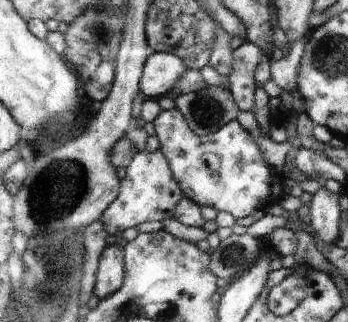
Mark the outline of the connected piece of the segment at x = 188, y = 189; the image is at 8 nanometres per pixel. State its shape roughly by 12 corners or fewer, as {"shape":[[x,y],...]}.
{"shape":[[154,120],[183,197],[236,220],[287,193],[254,138]]}

